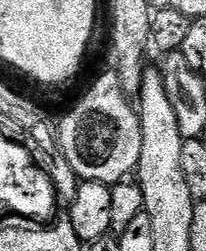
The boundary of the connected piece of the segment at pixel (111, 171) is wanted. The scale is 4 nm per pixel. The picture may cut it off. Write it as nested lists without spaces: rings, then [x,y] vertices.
[[[109,72],[109,74],[100,74],[92,83],[88,86],[88,91],[77,100],[72,106],[72,111],[65,116],[64,119],[59,119],[58,122],[58,133],[60,135],[60,147],[62,152],[66,156],[66,160],[70,160],[70,168],[74,168],[77,179],[86,182],[107,182],[109,184],[115,184],[118,182],[125,181],[129,177],[128,174],[137,169],[140,164],[140,157],[142,156],[142,128],[140,127],[140,115],[138,113],[137,107],[134,105],[133,99],[128,96],[128,94],[122,88],[122,82],[119,76],[115,72]]]

